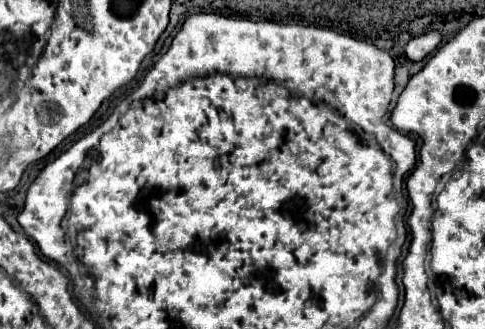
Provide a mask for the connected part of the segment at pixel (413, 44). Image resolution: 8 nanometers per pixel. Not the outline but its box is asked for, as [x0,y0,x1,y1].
[405,32,441,62]

